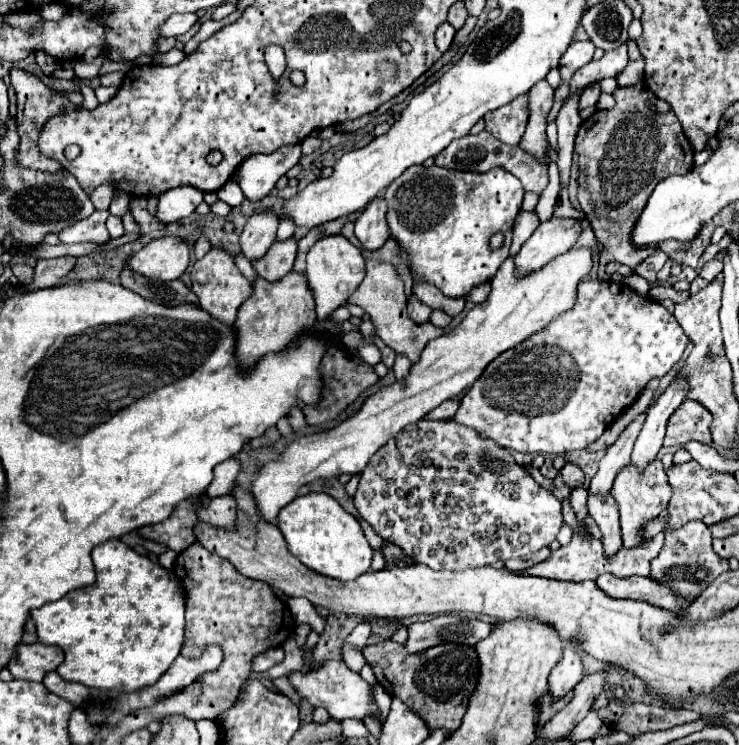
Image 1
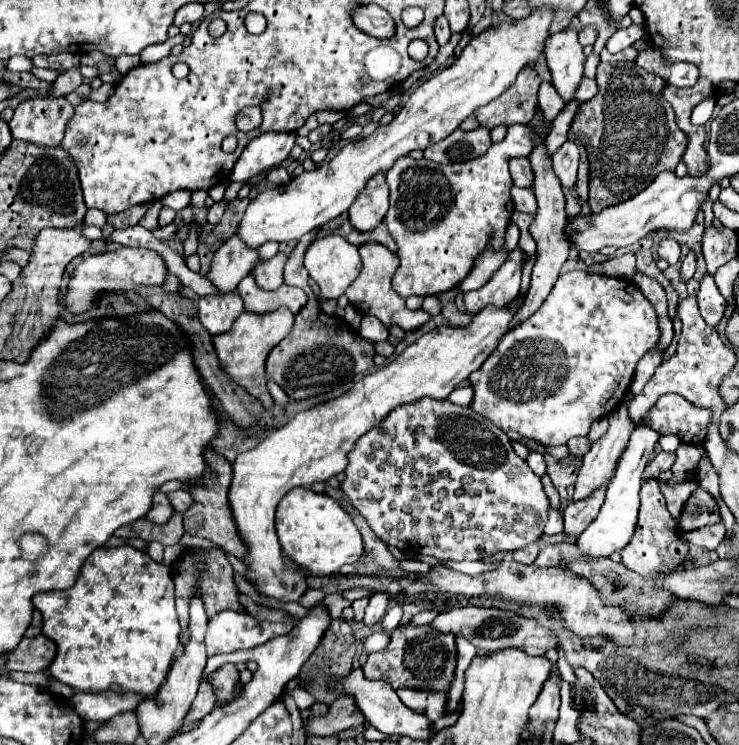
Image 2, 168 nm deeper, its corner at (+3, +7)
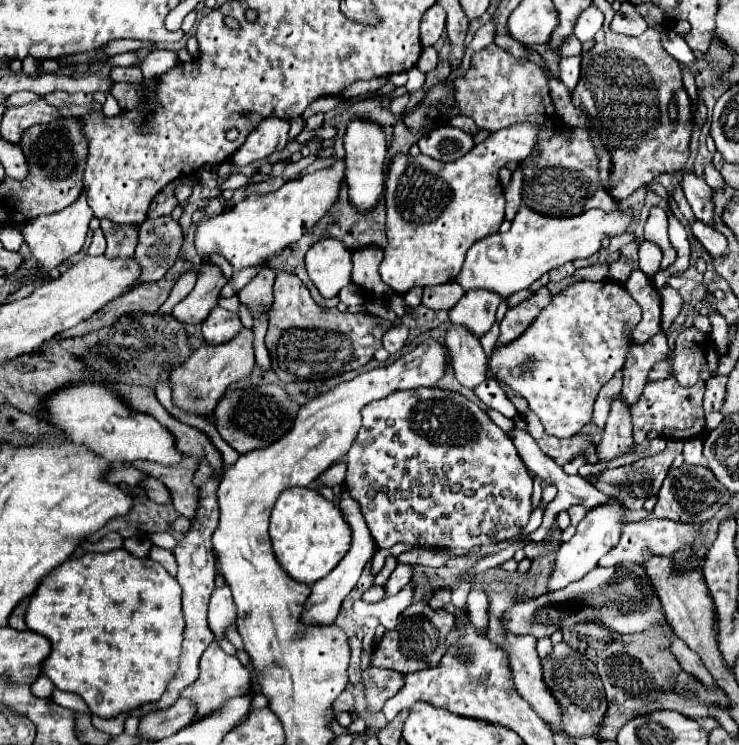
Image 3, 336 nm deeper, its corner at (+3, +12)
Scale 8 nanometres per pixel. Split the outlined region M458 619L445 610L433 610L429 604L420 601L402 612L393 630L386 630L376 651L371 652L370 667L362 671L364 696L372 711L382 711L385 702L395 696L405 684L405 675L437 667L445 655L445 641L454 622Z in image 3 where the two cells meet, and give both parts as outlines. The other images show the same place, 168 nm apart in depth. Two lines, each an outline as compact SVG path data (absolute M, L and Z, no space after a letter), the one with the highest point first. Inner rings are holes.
M420 601L402 612L393 630L386 630L376 651L371 652L370 666L387 668L402 675L437 667L445 655L445 641L454 622L458 619L445 610L433 610L429 604Z
M370 666L362 671L364 696L372 711L382 711L385 702L395 696L405 684L401 672Z

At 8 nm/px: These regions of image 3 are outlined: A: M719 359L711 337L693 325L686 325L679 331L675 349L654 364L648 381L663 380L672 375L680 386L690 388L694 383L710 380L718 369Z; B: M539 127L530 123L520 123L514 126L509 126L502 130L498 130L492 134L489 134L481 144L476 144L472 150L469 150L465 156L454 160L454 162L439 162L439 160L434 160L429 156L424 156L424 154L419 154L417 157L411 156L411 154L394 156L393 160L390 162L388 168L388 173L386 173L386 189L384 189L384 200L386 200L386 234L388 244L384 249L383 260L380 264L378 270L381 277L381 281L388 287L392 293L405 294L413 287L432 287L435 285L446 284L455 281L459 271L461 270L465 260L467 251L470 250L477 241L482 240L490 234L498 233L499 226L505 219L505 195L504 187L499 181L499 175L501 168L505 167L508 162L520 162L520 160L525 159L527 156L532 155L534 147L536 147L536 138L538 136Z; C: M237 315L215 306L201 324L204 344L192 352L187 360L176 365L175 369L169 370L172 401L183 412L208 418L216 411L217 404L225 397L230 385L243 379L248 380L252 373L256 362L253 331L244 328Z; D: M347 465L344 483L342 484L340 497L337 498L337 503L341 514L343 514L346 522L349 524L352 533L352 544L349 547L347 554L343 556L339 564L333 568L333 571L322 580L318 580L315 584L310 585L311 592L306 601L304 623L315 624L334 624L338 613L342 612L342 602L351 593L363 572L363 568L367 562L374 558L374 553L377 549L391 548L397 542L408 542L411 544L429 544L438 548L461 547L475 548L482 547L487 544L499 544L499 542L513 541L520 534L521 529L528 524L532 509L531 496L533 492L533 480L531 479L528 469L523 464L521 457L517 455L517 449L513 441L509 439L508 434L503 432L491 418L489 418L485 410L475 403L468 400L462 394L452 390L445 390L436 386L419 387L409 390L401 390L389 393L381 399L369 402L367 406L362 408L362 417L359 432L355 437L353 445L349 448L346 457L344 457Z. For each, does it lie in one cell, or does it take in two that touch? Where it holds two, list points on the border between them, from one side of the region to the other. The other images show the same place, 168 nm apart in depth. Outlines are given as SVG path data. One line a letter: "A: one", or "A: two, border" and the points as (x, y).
A: one
B: one
C: two, border (243, 328), (223, 343), (204, 343)
D: two, border (344, 483), (350, 495), (359, 505), (377, 548)

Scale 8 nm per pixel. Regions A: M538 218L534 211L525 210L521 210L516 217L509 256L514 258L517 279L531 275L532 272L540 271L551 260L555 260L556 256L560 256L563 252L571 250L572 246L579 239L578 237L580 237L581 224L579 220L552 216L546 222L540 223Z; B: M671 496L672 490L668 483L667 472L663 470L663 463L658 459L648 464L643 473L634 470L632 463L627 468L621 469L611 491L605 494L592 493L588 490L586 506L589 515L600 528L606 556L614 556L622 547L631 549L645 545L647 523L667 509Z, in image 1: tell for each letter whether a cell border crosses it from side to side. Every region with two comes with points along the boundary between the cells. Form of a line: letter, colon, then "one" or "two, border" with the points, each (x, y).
A: two, border (541, 223), (527, 239), (513, 256)
B: two, border (611, 491), (611, 495), (618, 508), (620, 535), (623, 546)

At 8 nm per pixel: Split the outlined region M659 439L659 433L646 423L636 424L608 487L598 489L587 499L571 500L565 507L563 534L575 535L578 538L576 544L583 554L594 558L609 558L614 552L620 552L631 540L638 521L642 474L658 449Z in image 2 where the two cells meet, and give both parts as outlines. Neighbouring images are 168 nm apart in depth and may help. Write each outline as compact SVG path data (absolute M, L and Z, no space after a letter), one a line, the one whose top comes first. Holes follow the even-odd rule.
M646 423L636 424L632 431L623 454L620 457L617 470L606 490L606 497L599 514L593 522L581 533L576 541L583 554L590 557L606 558L614 552L621 550L631 540L638 521L638 509L640 506L640 487L642 485L642 474L650 458L655 454L660 439L659 433L649 428Z
M602 488L592 493L587 499L580 499L580 501L571 500L571 503L563 511L563 534L575 535L578 538L599 514L605 497L606 490Z

